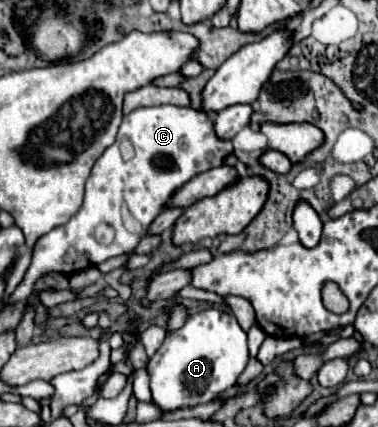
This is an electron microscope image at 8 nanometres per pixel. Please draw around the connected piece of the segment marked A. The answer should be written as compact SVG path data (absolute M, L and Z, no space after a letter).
M205 309L191 315L179 331L165 337L161 349L149 359L147 371L151 375L153 401L167 411L209 403L221 391L235 385L247 361L247 333L237 319L219 309Z

